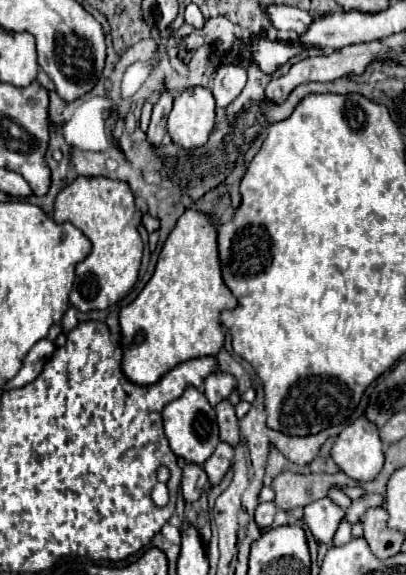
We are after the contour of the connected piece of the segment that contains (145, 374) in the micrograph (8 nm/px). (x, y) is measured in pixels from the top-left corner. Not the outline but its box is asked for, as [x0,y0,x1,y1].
[119,211,237,387]

